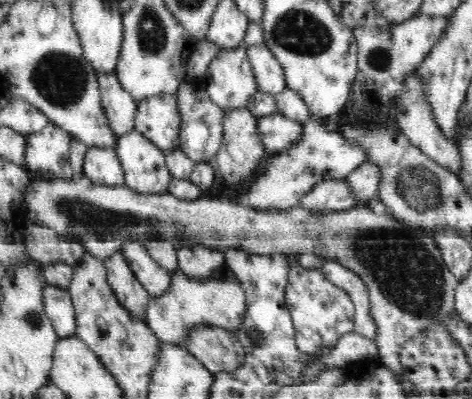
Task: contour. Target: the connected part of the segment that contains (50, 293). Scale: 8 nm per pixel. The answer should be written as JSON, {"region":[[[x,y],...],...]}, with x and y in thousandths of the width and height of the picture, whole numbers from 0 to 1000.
{"region":[[[100,714],[91,729],[89,762],[125,847],[159,842],[159,772],[144,727]]]}

